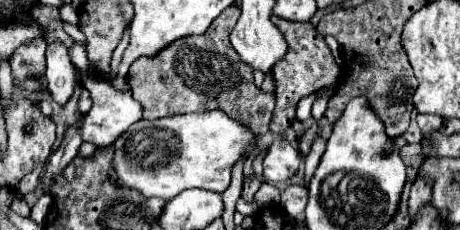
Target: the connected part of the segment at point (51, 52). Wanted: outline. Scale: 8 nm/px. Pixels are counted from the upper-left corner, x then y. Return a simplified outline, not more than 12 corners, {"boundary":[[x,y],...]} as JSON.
{"boundary":[[61,41],[47,45],[45,75],[53,101],[65,107],[79,73]]}

